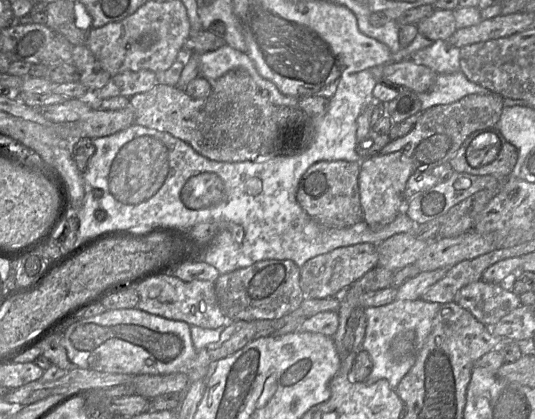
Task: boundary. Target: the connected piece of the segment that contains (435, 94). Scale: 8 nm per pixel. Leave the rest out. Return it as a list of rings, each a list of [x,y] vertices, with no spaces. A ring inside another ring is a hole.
[[[462,71],[451,74],[437,74],[431,88],[424,93],[419,93],[421,109],[425,112],[436,105],[452,104],[470,94],[490,94],[488,89],[469,81]]]

